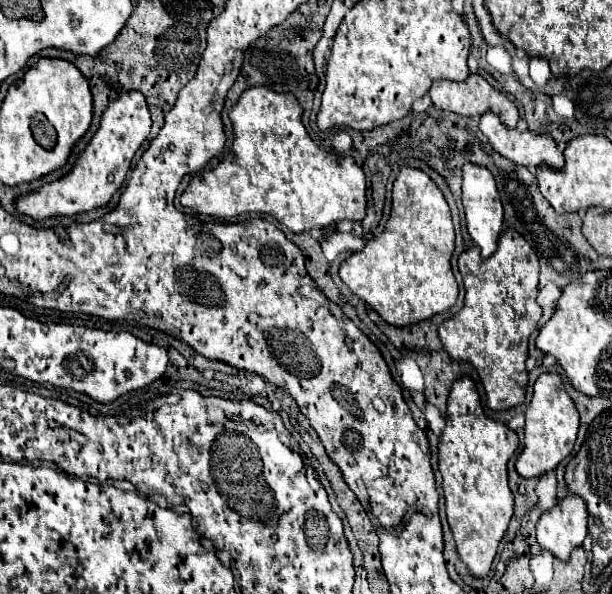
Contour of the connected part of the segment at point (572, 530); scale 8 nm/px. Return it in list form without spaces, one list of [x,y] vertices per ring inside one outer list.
[[[567,495],[537,523],[537,541],[557,559],[569,561],[573,549],[587,537],[587,507],[581,497]]]

